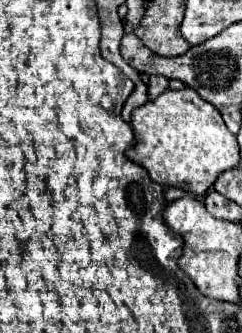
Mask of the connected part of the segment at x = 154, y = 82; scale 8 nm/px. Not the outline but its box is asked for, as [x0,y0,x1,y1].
[147,75,169,101]

